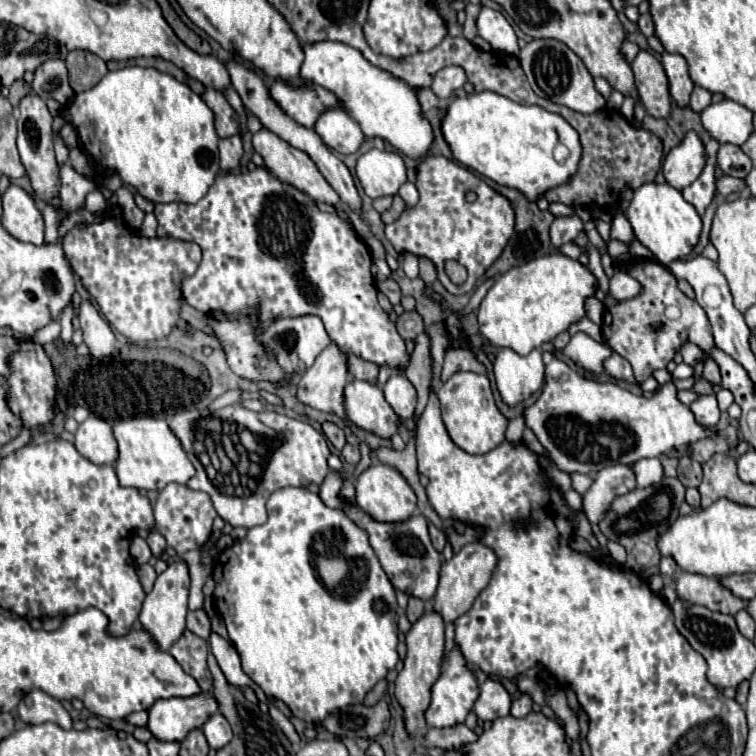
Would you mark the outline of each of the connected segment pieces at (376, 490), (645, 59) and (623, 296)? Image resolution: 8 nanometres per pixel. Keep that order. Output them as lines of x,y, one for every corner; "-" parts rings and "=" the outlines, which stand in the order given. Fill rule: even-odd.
386,464
370,466
368,470
364,470
360,474
360,478
356,480
354,486
356,486
356,504
360,506
360,510
364,510
370,518
374,518
378,522
408,520
408,518
412,518
412,514
416,510
414,490
408,486
404,476
398,470
394,470
392,466
386,466
=
640,50
632,62
640,102
648,114
654,118
668,118
672,108
672,98
668,92
668,78
666,72
650,52
=
620,270
610,280
610,294
620,302
636,298
640,294
640,282
636,278
632,278
628,272

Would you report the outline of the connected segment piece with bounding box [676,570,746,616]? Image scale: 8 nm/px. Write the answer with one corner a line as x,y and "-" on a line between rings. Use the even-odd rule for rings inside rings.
684,570
676,578
676,594
684,602
698,604
708,610
716,610
732,616
738,610
746,608
746,604
740,598
736,598
732,592
720,586
718,578
708,578
708,576
692,574

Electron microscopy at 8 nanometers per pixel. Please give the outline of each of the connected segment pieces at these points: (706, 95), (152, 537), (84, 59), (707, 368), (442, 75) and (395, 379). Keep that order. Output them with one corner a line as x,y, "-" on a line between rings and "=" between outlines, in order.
694,86
692,96
690,96
690,108
700,114
710,104
710,98
712,98
712,94
708,90
704,90
700,86
=
150,530
146,536
146,542
148,542
154,556
160,556
166,550
166,540
164,540
164,536
160,536
158,530
=
74,50
68,56
68,68
70,68
70,82
72,86
76,86
74,92
82,92
94,86
96,80
106,74
106,62
100,60
96,54
84,50
=
714,360
704,362
704,376
706,376
708,382
720,384
720,370
718,370
718,364
=
446,66
442,70
436,72
434,80
432,80
432,92
438,98
448,98
454,90
462,88
466,82
466,74
462,68
458,66
=
404,374
390,376
388,382
382,386
386,402
396,410
402,420
408,420
416,408
416,388

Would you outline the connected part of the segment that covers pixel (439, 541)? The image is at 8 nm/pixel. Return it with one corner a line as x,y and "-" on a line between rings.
428,522
428,532
430,532
430,538
432,538
434,548
436,548
438,552
442,552
442,548
444,548
444,544
446,544
446,536
444,536
444,532
438,530
432,522

